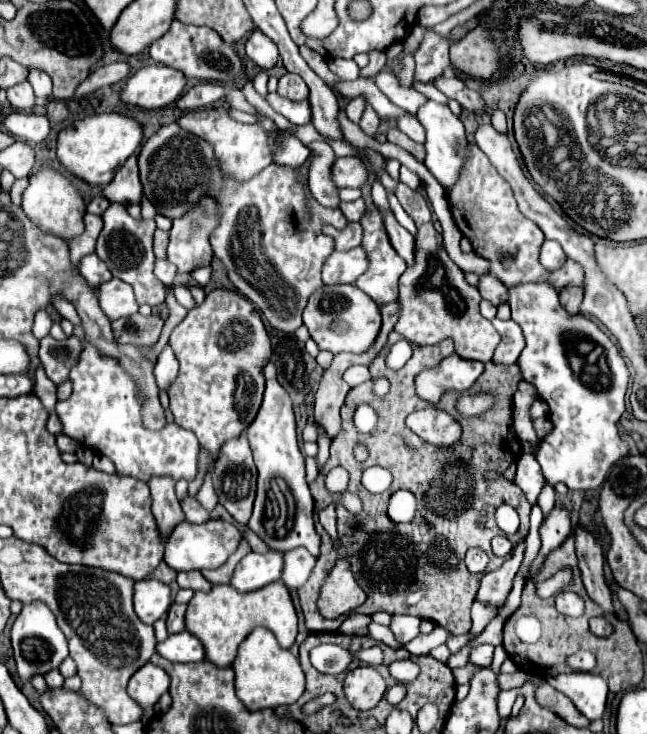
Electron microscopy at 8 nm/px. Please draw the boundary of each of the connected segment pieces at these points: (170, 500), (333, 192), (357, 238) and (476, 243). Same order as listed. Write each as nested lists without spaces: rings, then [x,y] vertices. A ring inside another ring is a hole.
[[[154,475],[148,481],[152,495],[152,513],[160,527],[160,535],[164,537],[168,537],[172,529],[184,521],[184,513],[174,493],[174,485],[174,479],[168,475]]]
[[[310,143],[308,149],[314,151],[312,167],[310,167],[310,191],[320,205],[338,207],[338,187],[332,181],[332,165],[334,165],[334,151],[328,143]]]
[[[348,223],[346,229],[342,229],[340,233],[336,233],[336,249],[338,251],[346,251],[346,249],[354,249],[358,247],[362,241],[362,225],[356,223]]]
[[[470,147],[470,155],[460,173],[458,183],[454,187],[448,187],[446,193],[458,229],[464,237],[470,239],[474,251],[492,263],[490,275],[504,281],[506,287],[546,281],[556,291],[564,291],[566,287],[584,289],[584,269],[580,263],[567,259],[556,271],[548,271],[542,267],[542,263],[538,261],[540,247],[546,239],[542,229],[522,217],[522,213],[518,213],[518,205],[514,201],[508,181],[498,175],[498,171],[490,163],[490,159],[480,151],[480,147]]]

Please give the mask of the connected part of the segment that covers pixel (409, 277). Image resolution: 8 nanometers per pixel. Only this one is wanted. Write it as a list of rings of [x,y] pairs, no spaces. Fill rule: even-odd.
[[[402,183],[396,189],[396,197],[418,227],[418,255],[416,265],[408,267],[406,273],[400,277],[400,319],[394,329],[416,345],[434,345],[444,339],[452,339],[460,357],[490,361],[494,349],[498,347],[498,333],[494,325],[480,315],[478,305],[482,297],[478,289],[466,283],[462,269],[448,257],[442,235],[438,235],[432,225],[428,201],[418,191],[412,191]]]

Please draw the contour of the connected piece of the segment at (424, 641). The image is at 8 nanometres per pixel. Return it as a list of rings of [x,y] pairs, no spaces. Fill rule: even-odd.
[[[436,627],[432,633],[419,634],[418,637],[414,637],[414,639],[406,645],[406,649],[416,656],[426,655],[428,651],[432,651],[434,647],[446,643],[448,637],[450,637],[450,633],[448,633],[444,627]]]

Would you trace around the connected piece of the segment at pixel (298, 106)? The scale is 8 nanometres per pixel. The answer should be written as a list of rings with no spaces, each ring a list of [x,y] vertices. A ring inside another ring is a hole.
[[[268,93],[266,101],[270,103],[270,107],[284,115],[290,123],[294,125],[306,125],[310,123],[310,105],[308,101],[286,101],[282,97],[278,97],[278,93]]]

